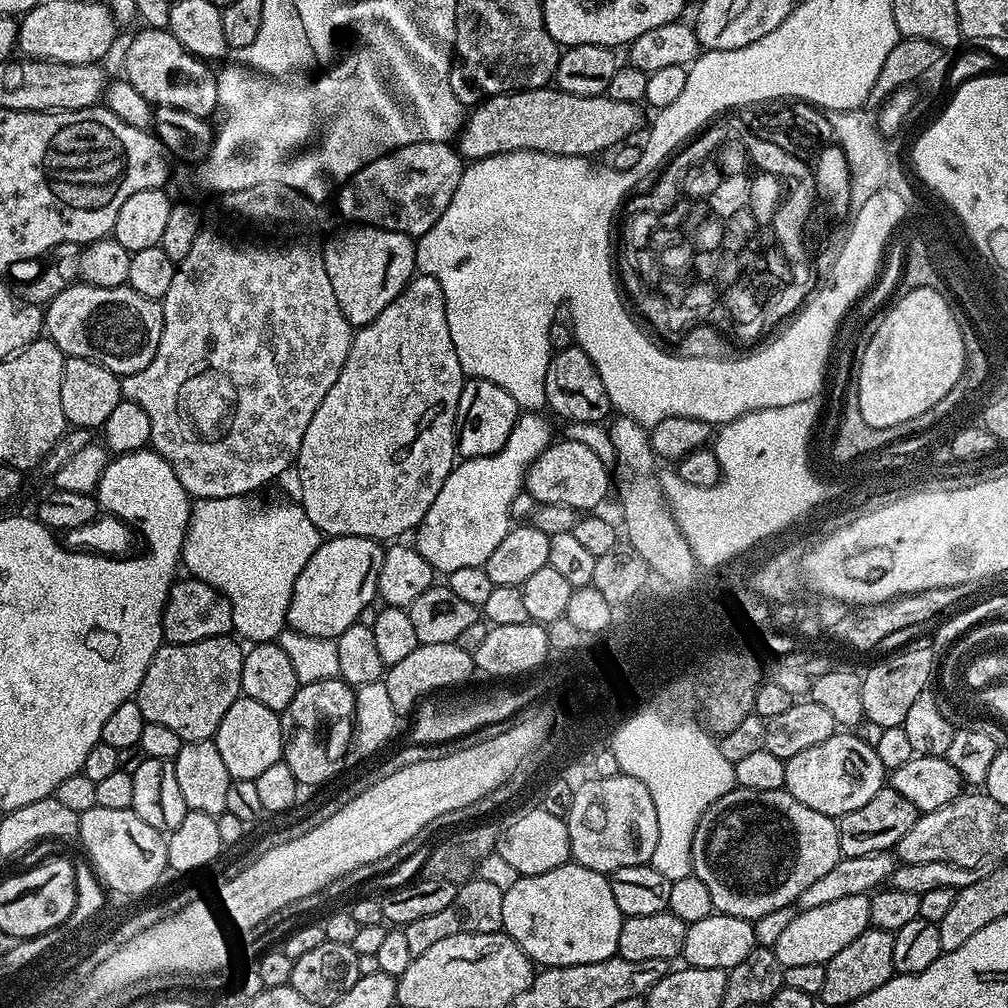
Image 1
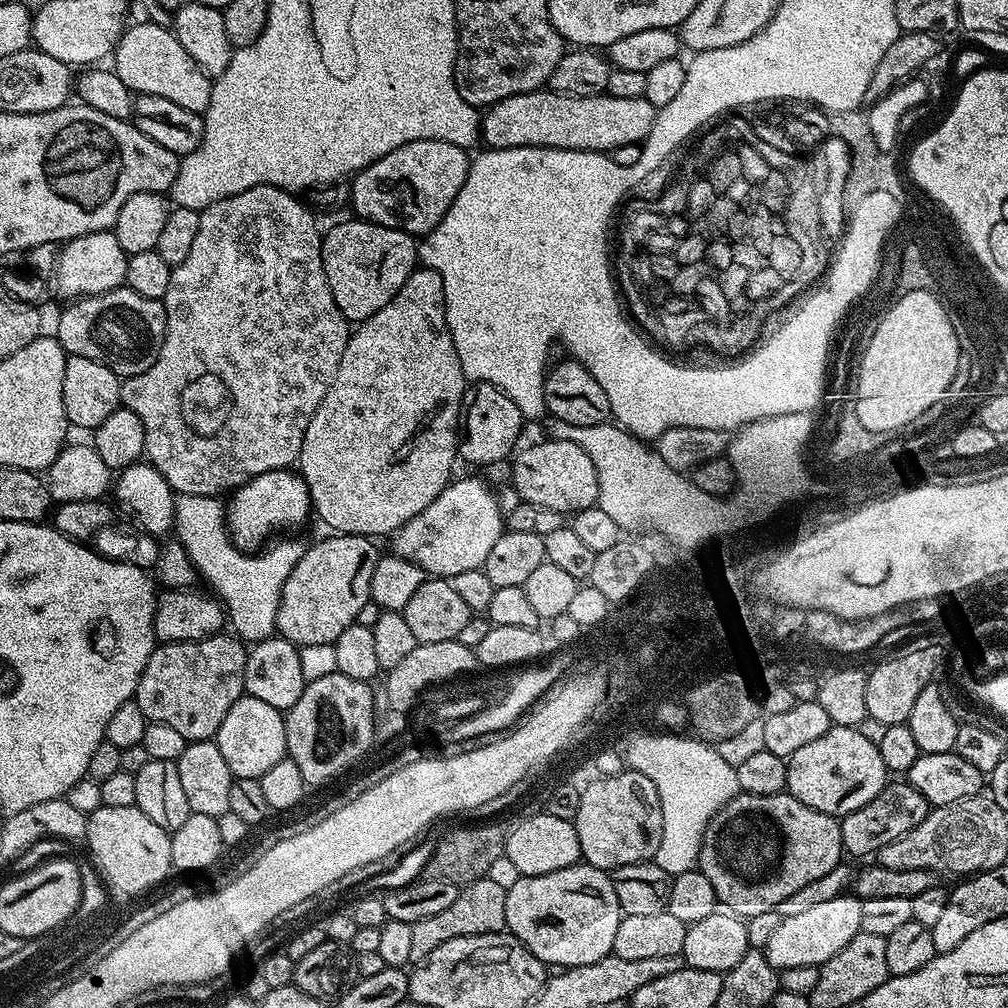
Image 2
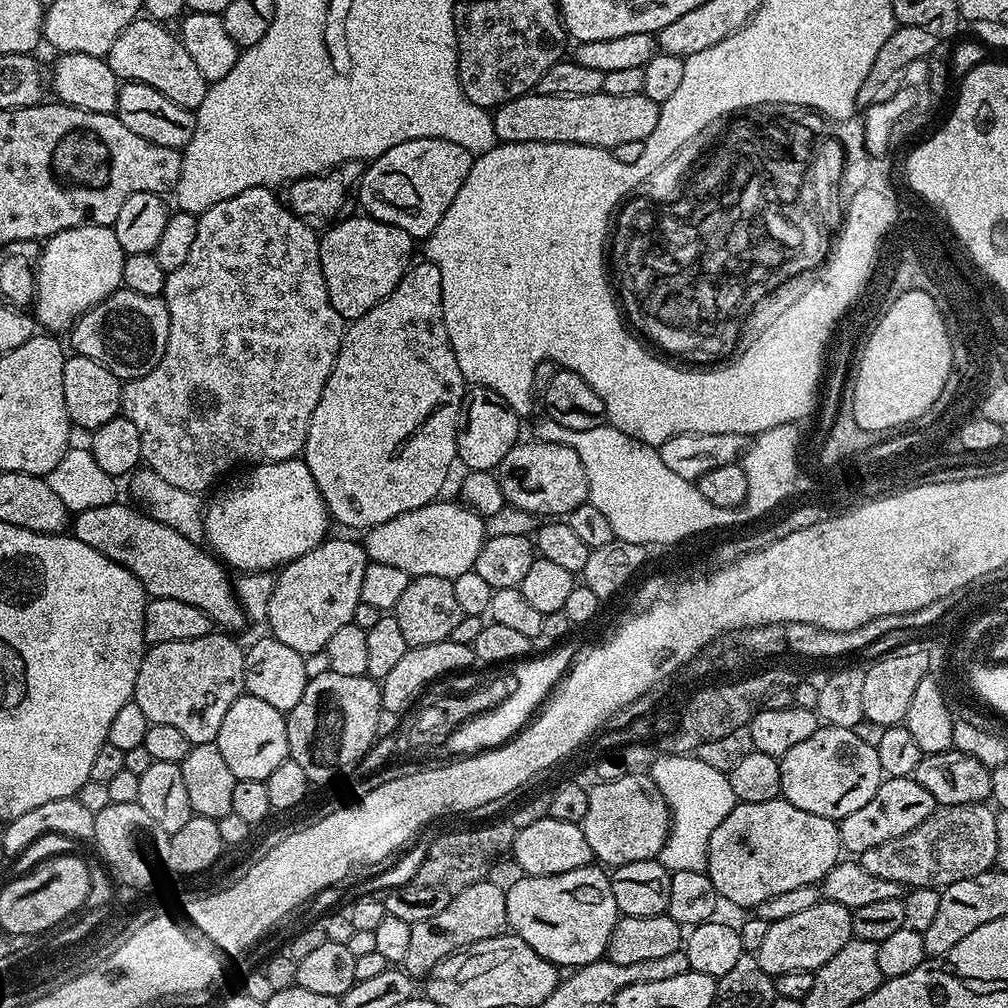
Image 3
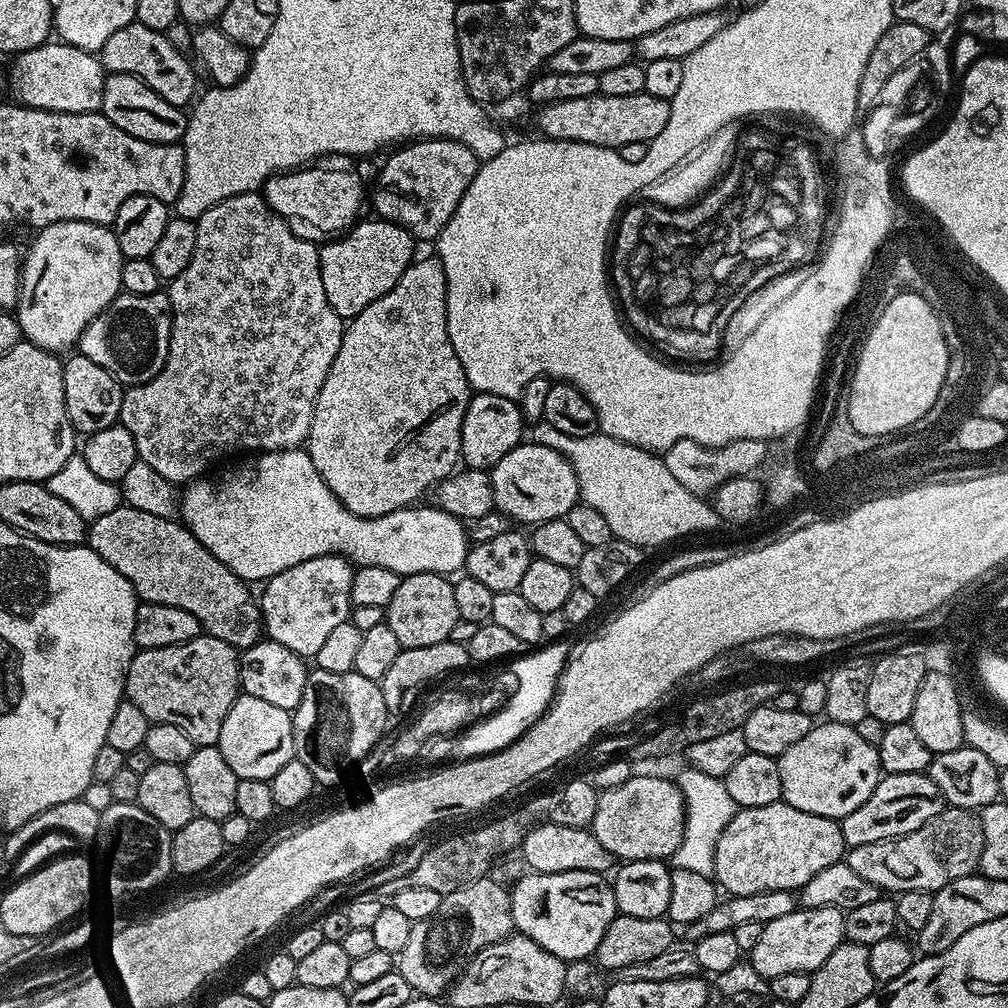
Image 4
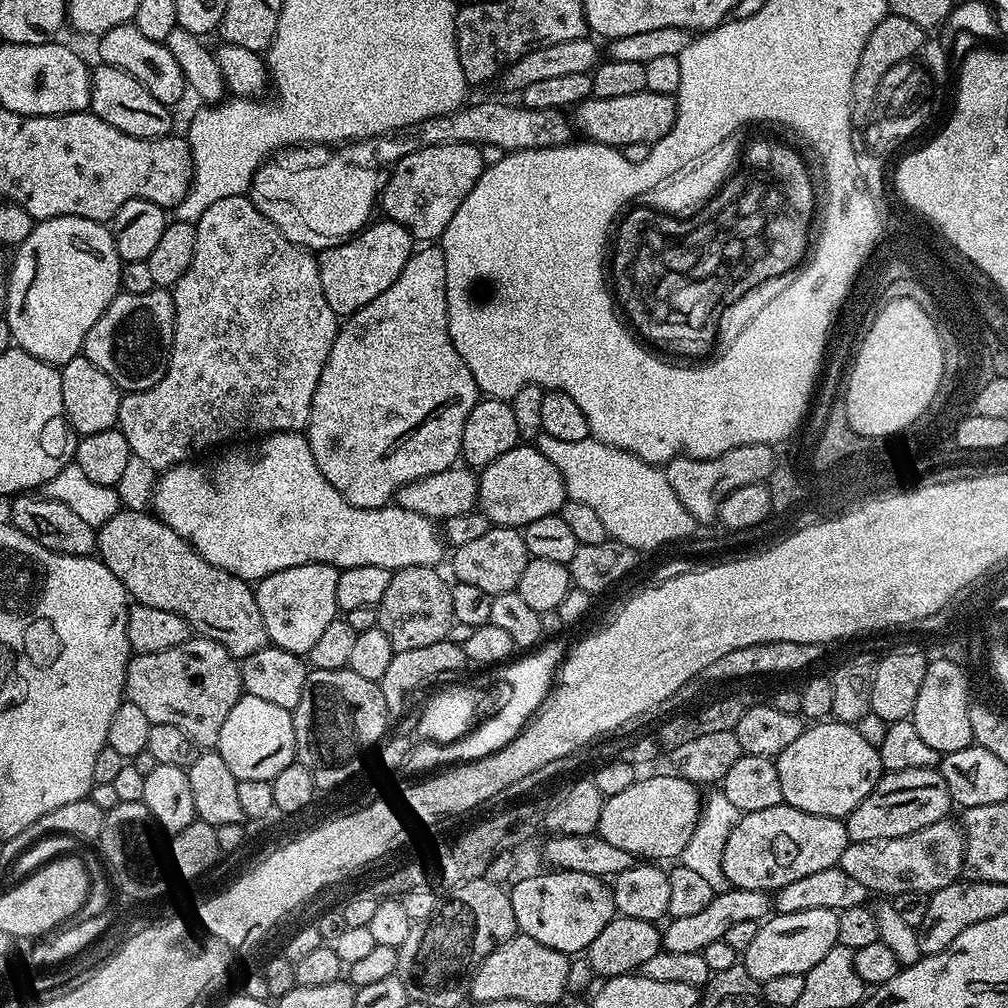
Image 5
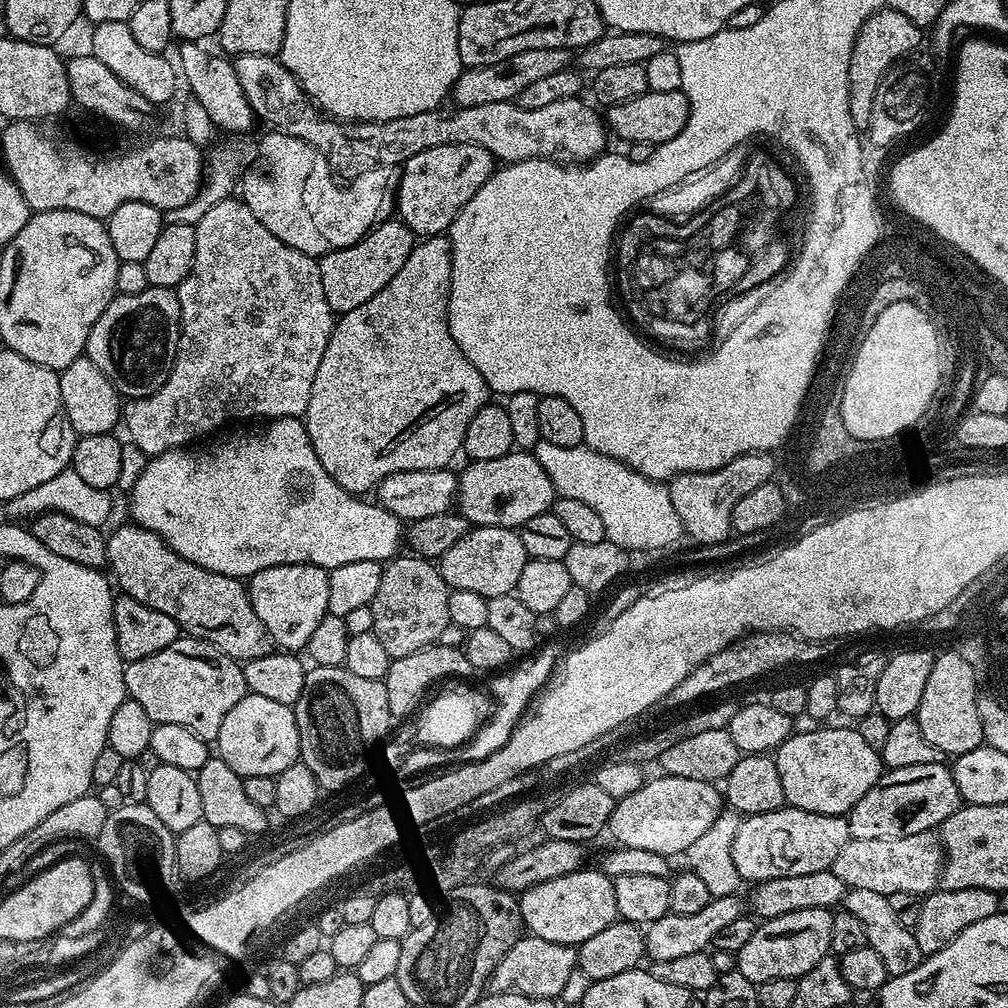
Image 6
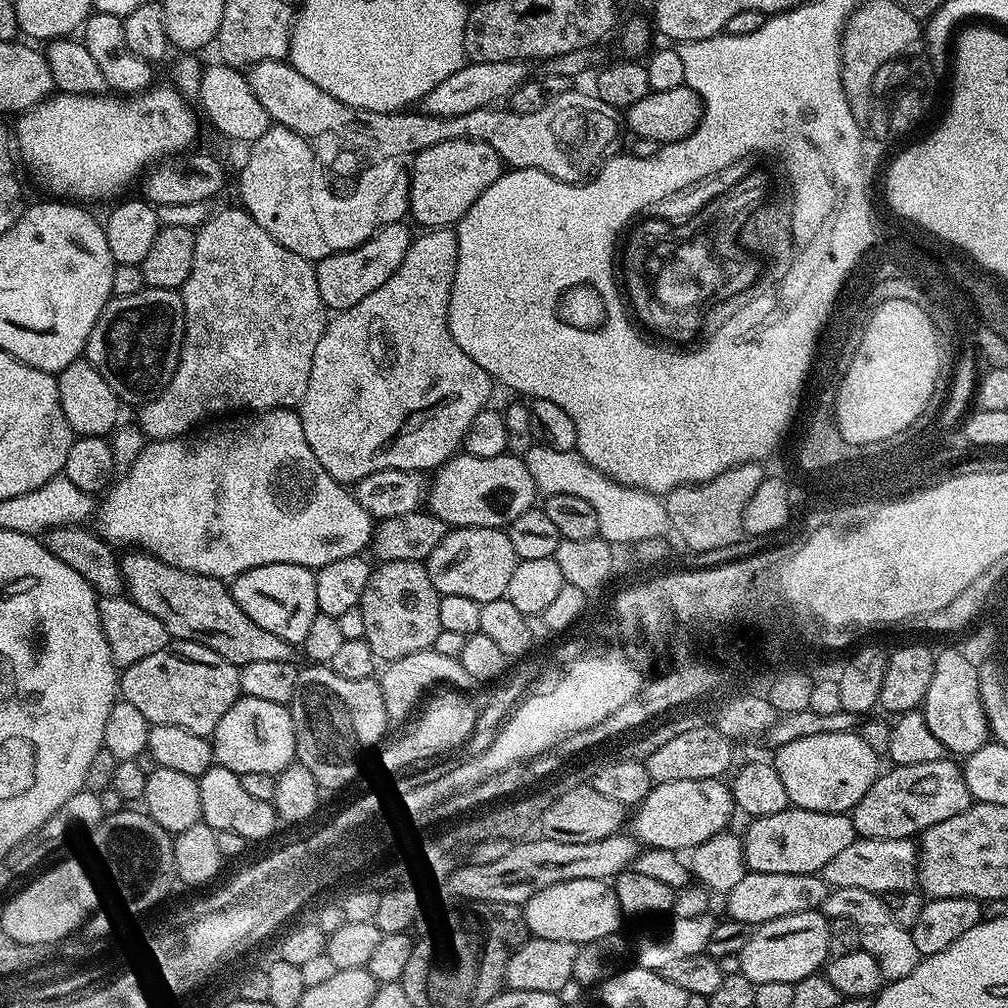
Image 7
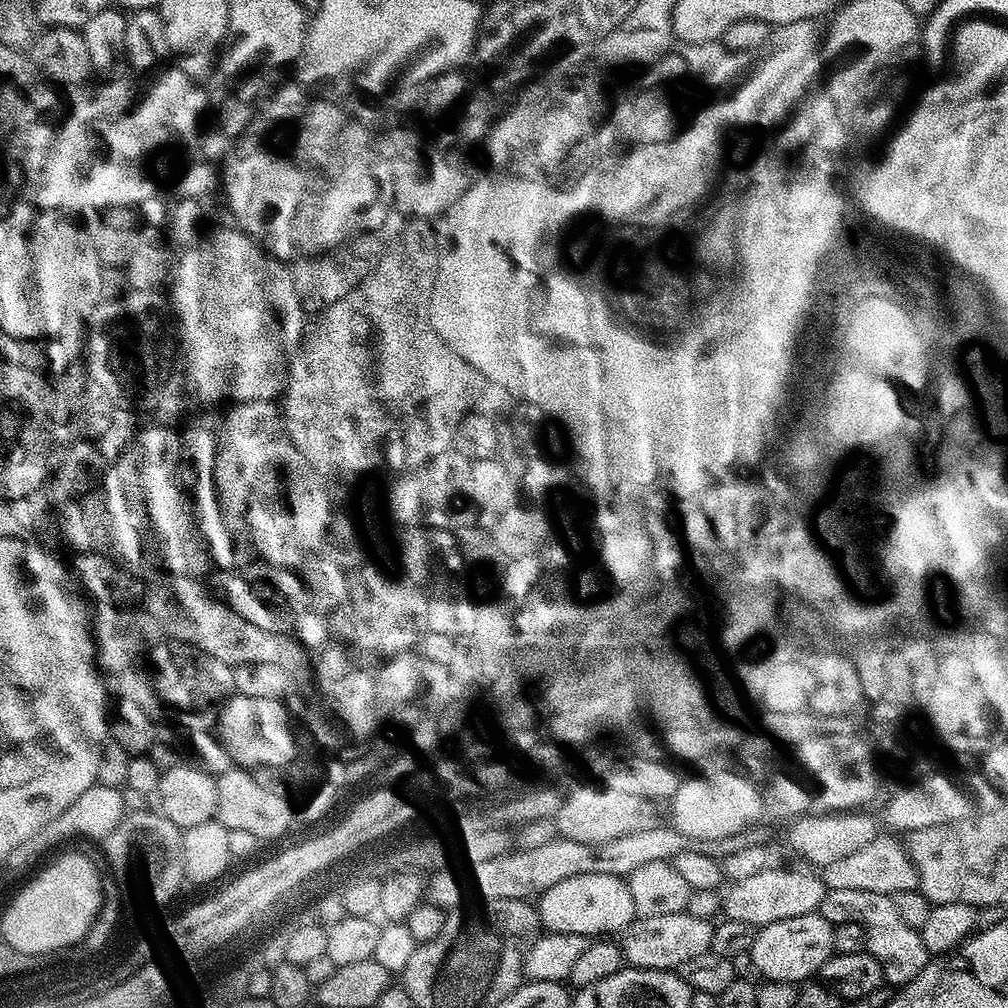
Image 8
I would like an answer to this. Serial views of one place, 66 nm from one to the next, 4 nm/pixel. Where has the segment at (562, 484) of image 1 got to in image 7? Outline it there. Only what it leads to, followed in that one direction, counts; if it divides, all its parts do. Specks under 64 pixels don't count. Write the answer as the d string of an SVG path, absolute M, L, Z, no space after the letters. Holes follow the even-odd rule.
M457 454L452 459L440 465L439 468L435 469L434 475L430 480L430 487L427 489L427 507L434 513L438 518L442 518L444 524L449 526L455 526L458 528L499 528L501 530L507 529L509 524L514 522L514 518L522 518L522 514L526 514L526 510L537 507L538 500L538 489L536 486L536 479L532 476L527 464L521 457L514 456L511 454L505 454L498 458L474 458L467 454Z

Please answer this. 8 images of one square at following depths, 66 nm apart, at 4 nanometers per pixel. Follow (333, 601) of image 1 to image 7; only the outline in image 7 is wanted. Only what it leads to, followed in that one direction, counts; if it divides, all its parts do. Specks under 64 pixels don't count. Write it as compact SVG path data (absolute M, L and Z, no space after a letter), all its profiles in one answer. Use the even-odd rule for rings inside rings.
M267 564L254 566L240 573L231 581L232 597L246 610L246 614L262 630L278 634L286 643L293 646L303 645L306 634L310 634L310 625L320 615L318 606L318 586L316 573L306 566L297 564Z

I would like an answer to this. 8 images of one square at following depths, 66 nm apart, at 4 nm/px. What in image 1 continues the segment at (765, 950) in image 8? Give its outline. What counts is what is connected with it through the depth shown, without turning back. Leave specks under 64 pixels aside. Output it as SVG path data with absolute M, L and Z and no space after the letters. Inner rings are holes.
M850 894L850 898L837 898L835 902L829 902L823 906L814 906L814 910L797 911L794 922L790 922L790 926L786 926L785 932L778 938L774 949L778 962L783 968L790 966L810 966L811 964L828 963L830 958L834 958L834 954L838 954L838 950L850 946L850 942L854 942L854 938L858 938L858 934L862 934L870 927L870 899L865 894Z

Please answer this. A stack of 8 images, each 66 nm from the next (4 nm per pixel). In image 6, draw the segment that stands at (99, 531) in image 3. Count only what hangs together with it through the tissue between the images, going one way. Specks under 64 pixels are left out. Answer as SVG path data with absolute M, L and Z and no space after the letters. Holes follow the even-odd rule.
M127 522L121 528L107 533L110 576L125 596L150 606L174 618L181 633L213 644L231 660L247 662L262 658L273 651L274 641L266 626L254 614L254 606L248 602L243 579L226 574L214 574L186 558L182 558L158 534L141 528L135 522Z

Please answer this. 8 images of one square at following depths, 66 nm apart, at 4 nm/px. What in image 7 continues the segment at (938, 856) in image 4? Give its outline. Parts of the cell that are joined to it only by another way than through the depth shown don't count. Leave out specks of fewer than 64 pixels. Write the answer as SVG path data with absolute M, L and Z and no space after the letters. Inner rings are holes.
M857 838L841 850L839 854L826 862L823 877L833 889L857 887L879 894L899 894L915 889L920 879L921 857L918 848L911 839L907 840L874 840Z

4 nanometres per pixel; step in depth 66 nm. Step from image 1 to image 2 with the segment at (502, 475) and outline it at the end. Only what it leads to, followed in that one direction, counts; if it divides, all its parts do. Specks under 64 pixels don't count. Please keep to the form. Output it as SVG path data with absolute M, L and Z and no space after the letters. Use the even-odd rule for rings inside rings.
M464 476L453 479L448 487L422 510L422 514L414 514L410 522L406 522L391 537L391 551L395 555L406 558L410 562L417 564L429 577L451 578L454 574L462 574L462 570L474 570L483 568L486 562L486 554L498 542L498 538L506 530L506 520L500 513L500 502L497 493L488 489L488 484L484 480L479 480L476 476Z

